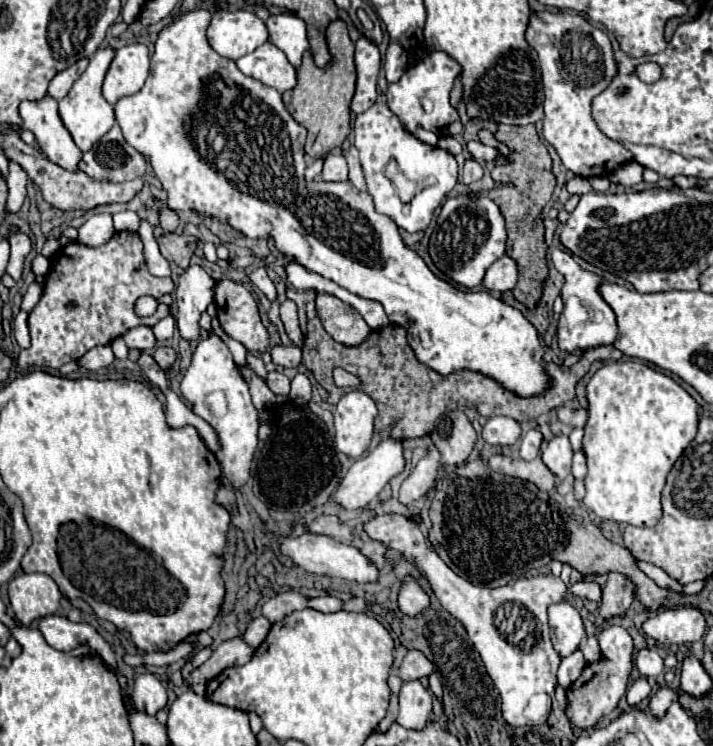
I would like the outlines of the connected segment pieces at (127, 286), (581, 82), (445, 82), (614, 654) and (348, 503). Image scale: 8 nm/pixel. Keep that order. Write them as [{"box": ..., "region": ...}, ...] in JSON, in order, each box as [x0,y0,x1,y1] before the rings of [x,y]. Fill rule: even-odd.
[{"box":[18,232,172,372],"region":[[[116,232],[110,242],[98,248],[80,242],[60,248],[54,256],[54,268],[44,282],[42,298],[28,316],[32,344],[30,348],[20,350],[18,372],[28,366],[60,368],[70,360],[80,360],[90,348],[112,342],[134,326],[154,326],[168,316],[168,306],[160,302],[150,318],[140,318],[134,312],[134,302],[142,296],[160,300],[172,290],[172,280],[156,278],[148,272],[142,256],[142,240],[136,232]],[[68,302],[76,302],[78,306],[68,310]]]},{"box":[526,12,632,178],"region":[[[532,12],[526,30],[528,44],[538,52],[544,84],[544,138],[556,148],[564,166],[584,178],[608,176],[632,160],[630,150],[606,138],[594,122],[590,102],[618,74],[610,38],[574,12]]]},{"box":[388,50,462,136],"region":[[[426,50],[416,64],[412,64],[398,82],[388,84],[388,108],[398,114],[402,128],[416,132],[416,128],[430,130],[438,136],[458,136],[462,132],[462,124],[458,112],[450,106],[448,94],[454,86],[454,80],[462,74],[462,66],[454,62],[446,52]]]},{"box":[566,626,634,728],"region":[[[606,626],[602,632],[598,632],[598,646],[602,660],[590,662],[584,668],[584,674],[572,682],[572,686],[566,690],[566,716],[576,728],[594,728],[602,716],[608,716],[620,702],[620,698],[626,694],[628,678],[632,672],[632,660],[634,660],[634,642],[626,628],[622,626]]]},{"box":[330,440,404,510],"region":[[[382,440],[378,448],[374,448],[372,452],[368,452],[362,460],[356,460],[348,474],[342,478],[342,482],[338,484],[338,490],[334,490],[334,494],[330,494],[330,498],[336,502],[336,506],[344,508],[344,510],[358,510],[370,504],[370,500],[374,496],[378,496],[378,492],[396,476],[400,474],[404,468],[404,456],[402,456],[402,442],[396,440]]]}]

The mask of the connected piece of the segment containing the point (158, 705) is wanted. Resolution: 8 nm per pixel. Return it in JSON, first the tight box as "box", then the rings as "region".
{"box":[132,674,168,716],"region":[[[142,674],[136,678],[132,700],[134,700],[134,708],[138,712],[146,712],[150,716],[156,716],[168,704],[166,688],[152,674]]]}

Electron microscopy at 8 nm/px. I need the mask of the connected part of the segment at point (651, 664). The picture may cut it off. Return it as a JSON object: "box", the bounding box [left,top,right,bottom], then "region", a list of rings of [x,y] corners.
{"box":[634,650,664,678],"region":[[[640,650],[636,654],[634,664],[640,670],[640,674],[646,676],[646,678],[658,676],[664,672],[664,660],[656,650]]]}

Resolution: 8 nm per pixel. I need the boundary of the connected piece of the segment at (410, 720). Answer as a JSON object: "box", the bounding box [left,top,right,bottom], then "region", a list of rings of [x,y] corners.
{"box":[398,682,432,730],"region":[[[402,682],[398,724],[410,730],[426,726],[432,712],[432,694],[420,682]]]}

